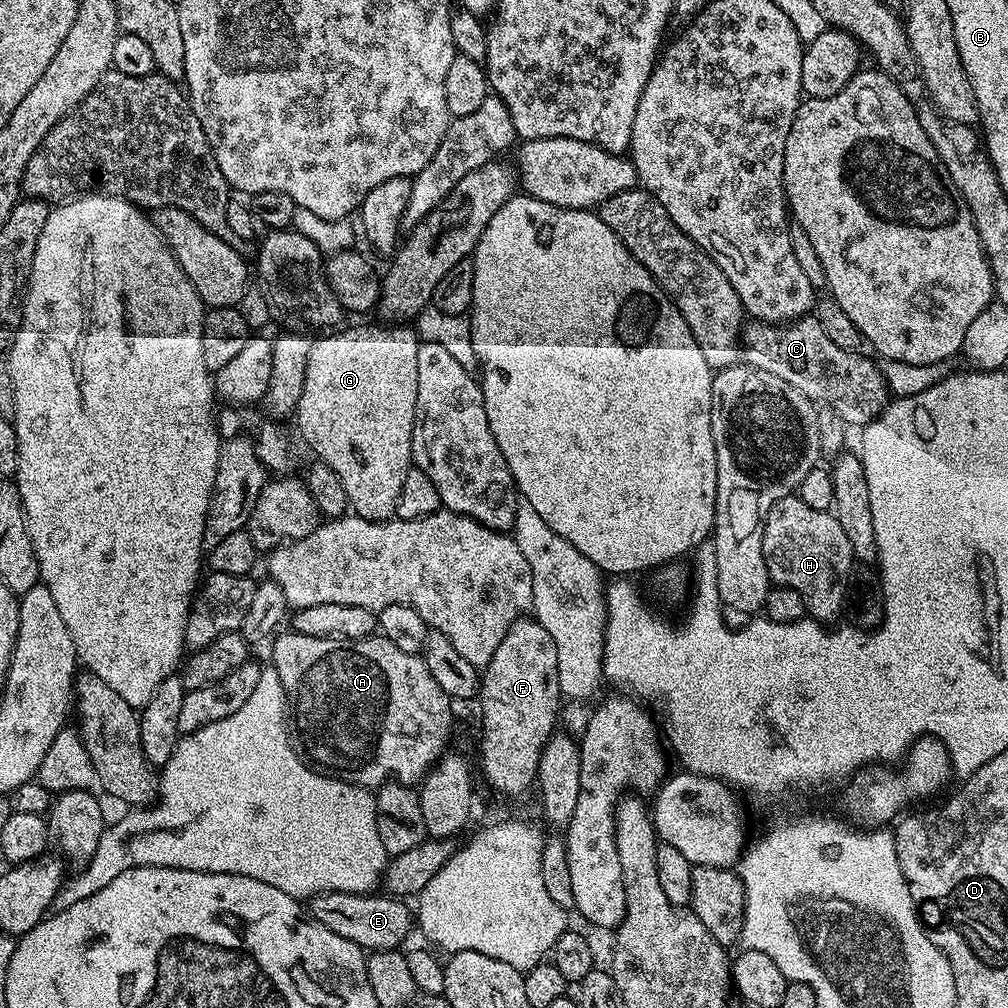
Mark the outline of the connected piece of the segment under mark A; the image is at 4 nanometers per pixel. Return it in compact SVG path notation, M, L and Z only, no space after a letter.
M284 631L271 641L271 667L282 678L282 690L288 699L290 732L303 759L317 769L339 774L360 788L378 790L392 781L419 785L433 764L445 755L447 748L444 747L452 736L454 707L452 697L434 682L434 674L430 674L423 655L406 654L406 650L398 650L394 642L379 634L346 640Z

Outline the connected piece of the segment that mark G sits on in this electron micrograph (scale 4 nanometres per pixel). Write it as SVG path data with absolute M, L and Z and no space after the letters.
M360 324L357 328L341 327L321 335L324 336L321 340L311 341L310 354L306 358L306 378L302 382L302 398L298 398L294 421L301 438L312 444L322 463L338 474L342 487L346 489L351 511L367 520L390 520L396 515L402 482L406 482L406 474L413 467L412 435L418 402L418 350L422 341L415 327L376 324Z

